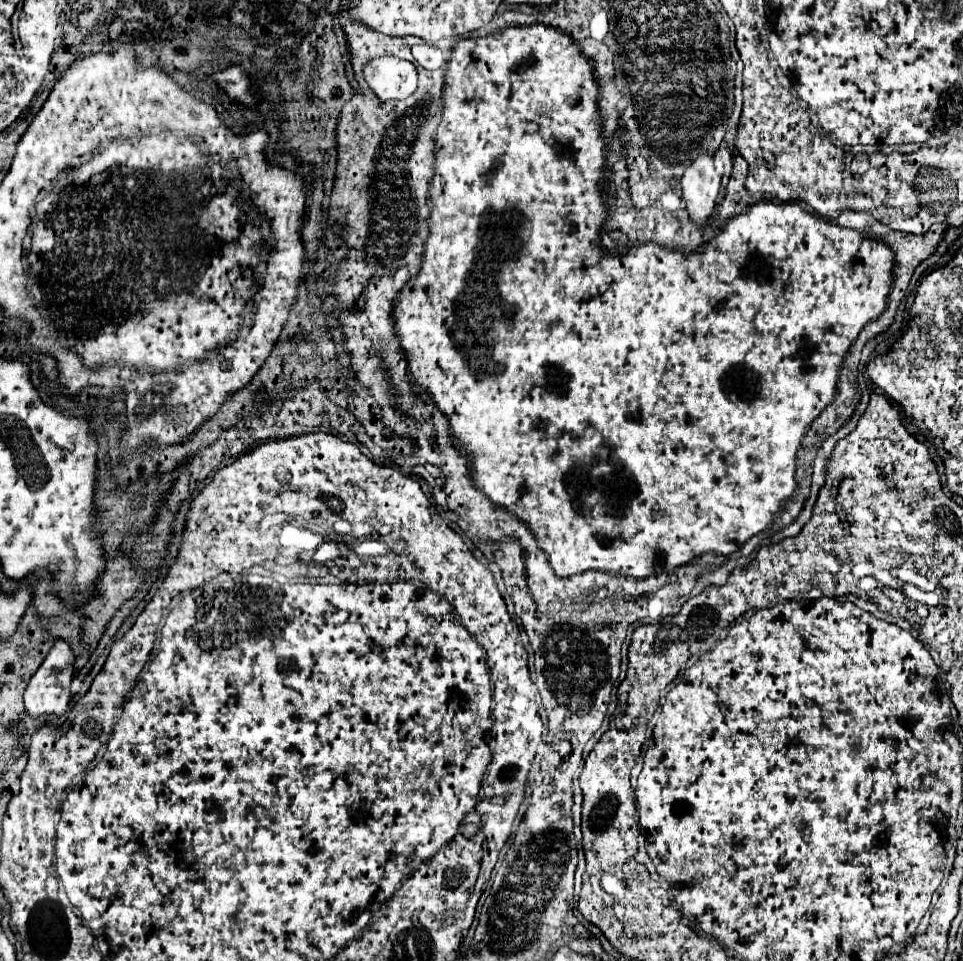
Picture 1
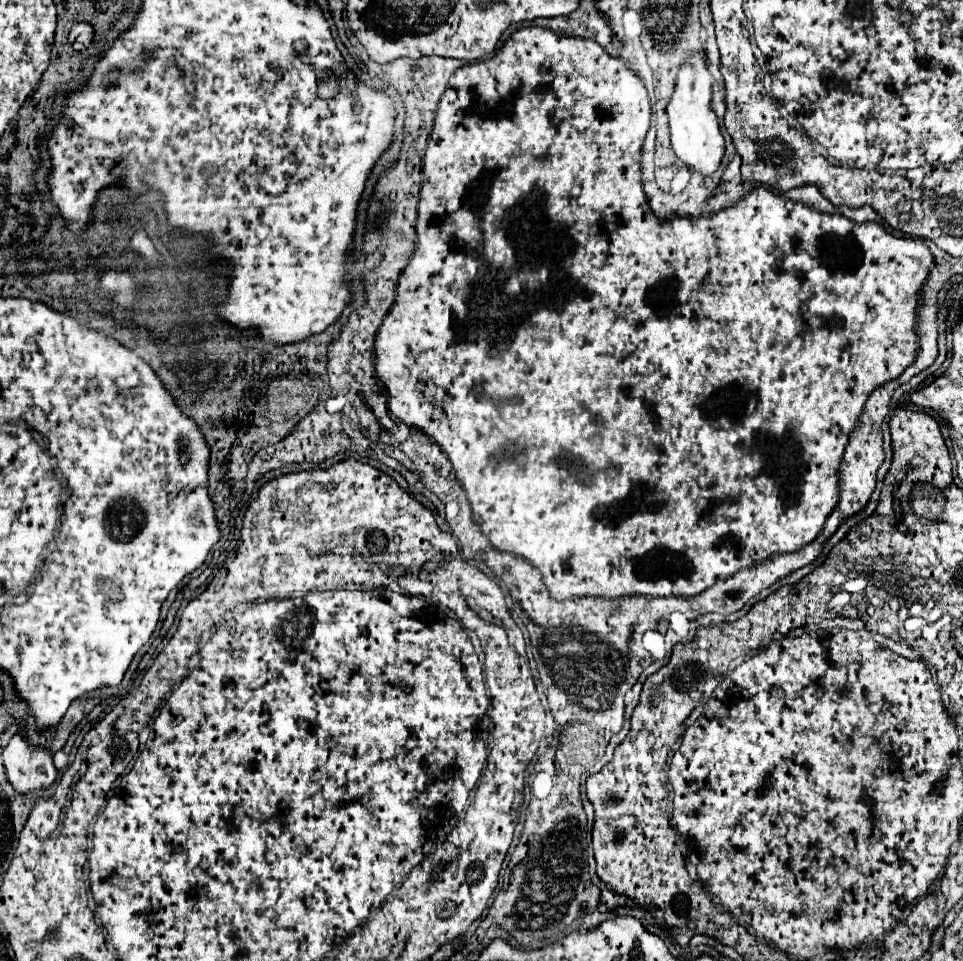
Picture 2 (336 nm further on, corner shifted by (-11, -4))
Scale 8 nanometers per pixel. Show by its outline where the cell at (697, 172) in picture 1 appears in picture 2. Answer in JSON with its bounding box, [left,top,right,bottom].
[668,56,724,176]

